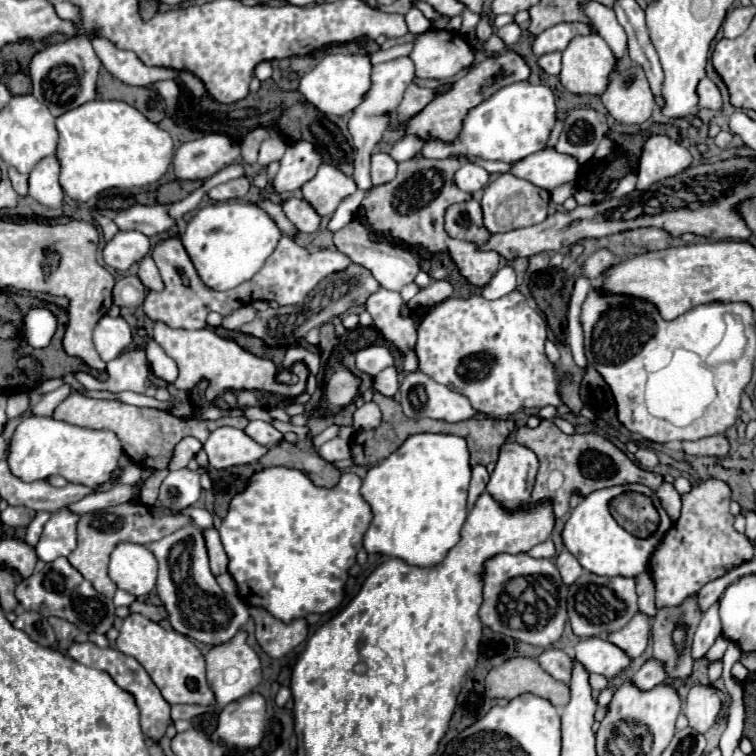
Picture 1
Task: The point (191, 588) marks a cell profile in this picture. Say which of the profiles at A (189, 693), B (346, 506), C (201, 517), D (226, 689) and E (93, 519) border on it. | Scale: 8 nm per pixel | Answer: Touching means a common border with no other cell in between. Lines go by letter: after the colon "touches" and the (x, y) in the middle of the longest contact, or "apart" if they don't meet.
A: touches (185, 636)
B: touches (242, 600)
C: touches (196, 524)
D: touches (226, 642)
E: touches (169, 533)

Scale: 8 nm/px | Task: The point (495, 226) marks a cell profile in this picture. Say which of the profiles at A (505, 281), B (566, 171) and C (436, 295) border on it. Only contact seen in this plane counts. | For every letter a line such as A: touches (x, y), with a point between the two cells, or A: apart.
A: apart
B: touches (529, 181)
C: apart

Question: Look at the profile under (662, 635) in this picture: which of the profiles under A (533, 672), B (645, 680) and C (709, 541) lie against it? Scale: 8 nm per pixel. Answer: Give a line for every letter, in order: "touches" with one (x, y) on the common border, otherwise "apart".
A: apart
B: touches (662, 667)
C: touches (676, 606)

